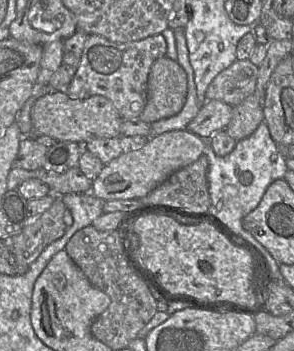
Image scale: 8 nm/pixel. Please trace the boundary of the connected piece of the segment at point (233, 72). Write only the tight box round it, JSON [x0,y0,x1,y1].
[207,60,258,106]

